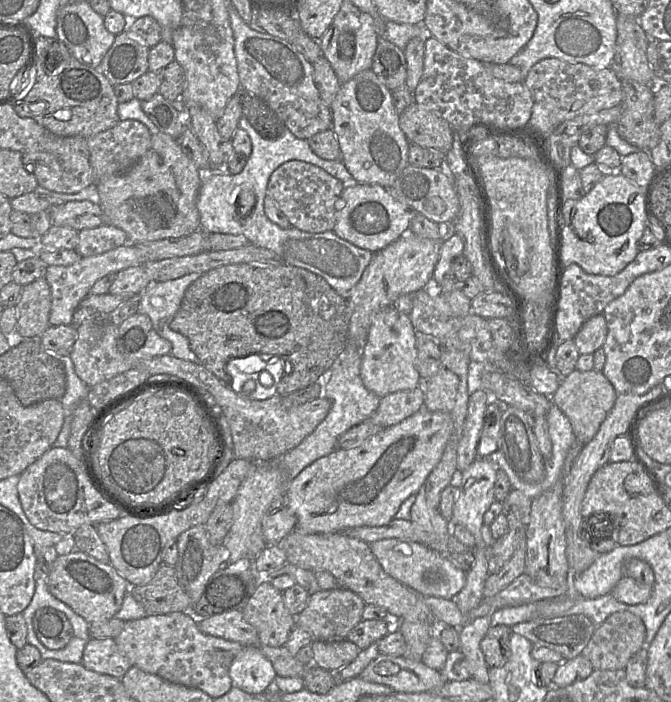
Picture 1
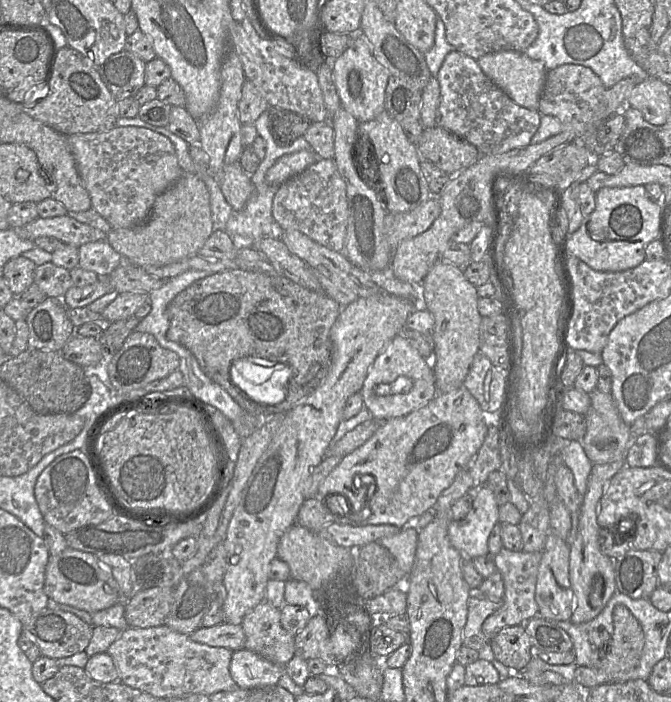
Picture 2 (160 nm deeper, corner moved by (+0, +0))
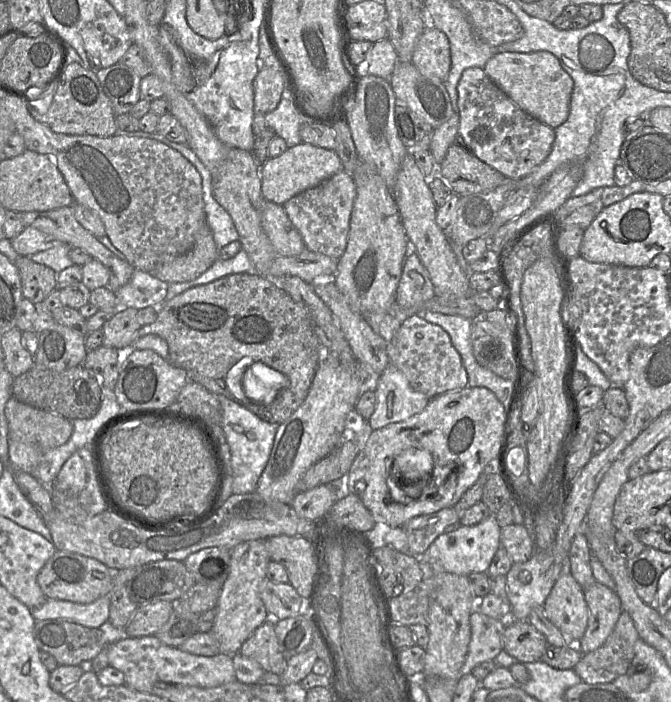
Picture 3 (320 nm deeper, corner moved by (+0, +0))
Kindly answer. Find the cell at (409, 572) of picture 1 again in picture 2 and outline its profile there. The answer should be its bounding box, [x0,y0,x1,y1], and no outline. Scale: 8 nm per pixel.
[377,527,418,575]

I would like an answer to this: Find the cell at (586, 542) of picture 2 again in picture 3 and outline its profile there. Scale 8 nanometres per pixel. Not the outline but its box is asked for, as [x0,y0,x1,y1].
[576,582,623,654]

